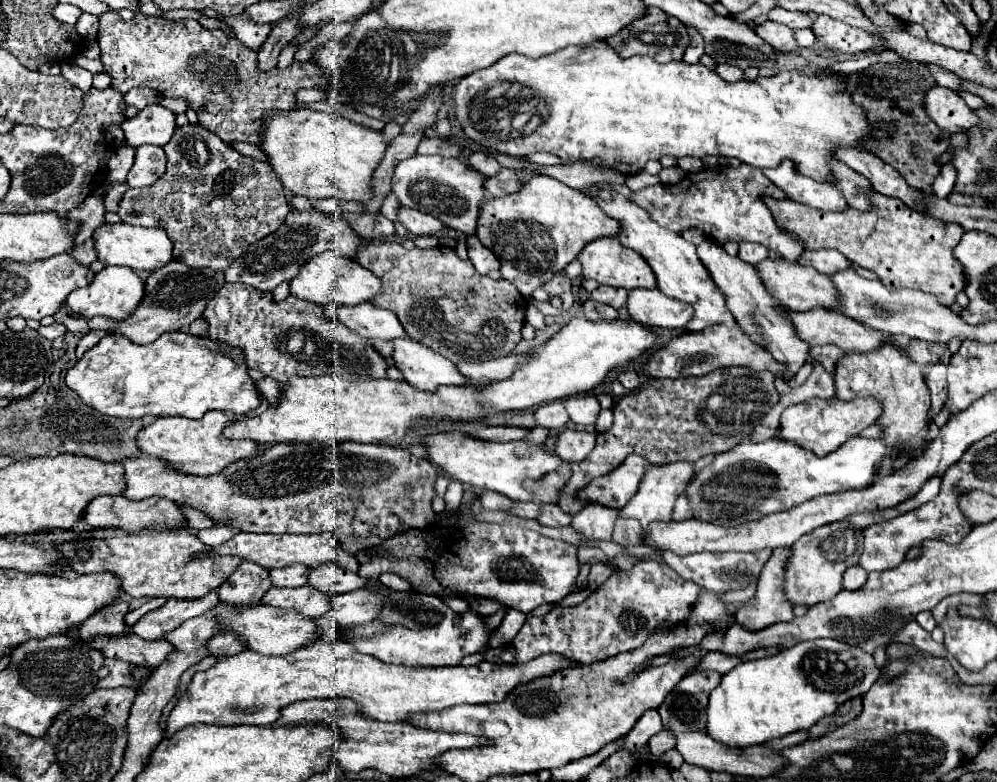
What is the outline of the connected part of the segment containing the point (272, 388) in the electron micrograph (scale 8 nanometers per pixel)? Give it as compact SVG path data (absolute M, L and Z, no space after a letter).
M263 378L263 380L257 382L257 386L259 386L259 390L263 392L263 396L267 398L269 406L277 404L277 400L279 400L279 386L281 386L281 384L277 384L273 378Z

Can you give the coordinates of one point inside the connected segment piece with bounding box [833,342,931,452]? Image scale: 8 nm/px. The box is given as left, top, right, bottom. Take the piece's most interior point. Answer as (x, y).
(886, 373)

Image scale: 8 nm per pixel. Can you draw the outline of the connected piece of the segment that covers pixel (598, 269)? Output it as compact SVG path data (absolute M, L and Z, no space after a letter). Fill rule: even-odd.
M605 236L589 242L585 250L577 256L577 260L583 264L583 278L593 278L599 284L615 286L615 288L625 288L625 290L635 290L635 288L655 288L655 274L649 268L649 264L639 256L635 250L629 250L619 244L617 238Z

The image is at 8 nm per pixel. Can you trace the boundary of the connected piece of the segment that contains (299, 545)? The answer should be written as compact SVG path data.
M237 532L229 542L215 548L217 554L237 554L249 562L255 562L263 568L285 568L291 564L305 564L309 568L321 566L329 560L337 562L345 570L359 570L359 562L355 554L345 552L333 534L253 534L253 532Z

